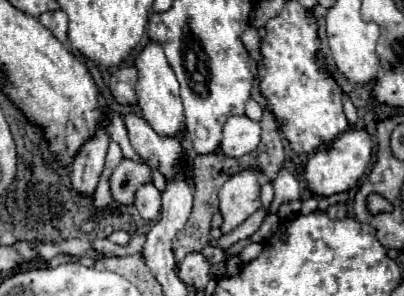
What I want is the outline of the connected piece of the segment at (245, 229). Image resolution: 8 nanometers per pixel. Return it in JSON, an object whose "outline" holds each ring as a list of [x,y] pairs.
{"outline":[[[266,208],[256,210],[244,224],[240,224],[240,226],[238,226],[236,230],[232,230],[230,234],[226,234],[226,236],[222,236],[222,238],[218,238],[218,240],[212,240],[210,246],[216,246],[216,248],[230,248],[230,246],[236,244],[238,240],[250,238],[250,236],[262,226],[262,222],[264,222],[266,216],[268,216],[268,210],[266,210]]]}

